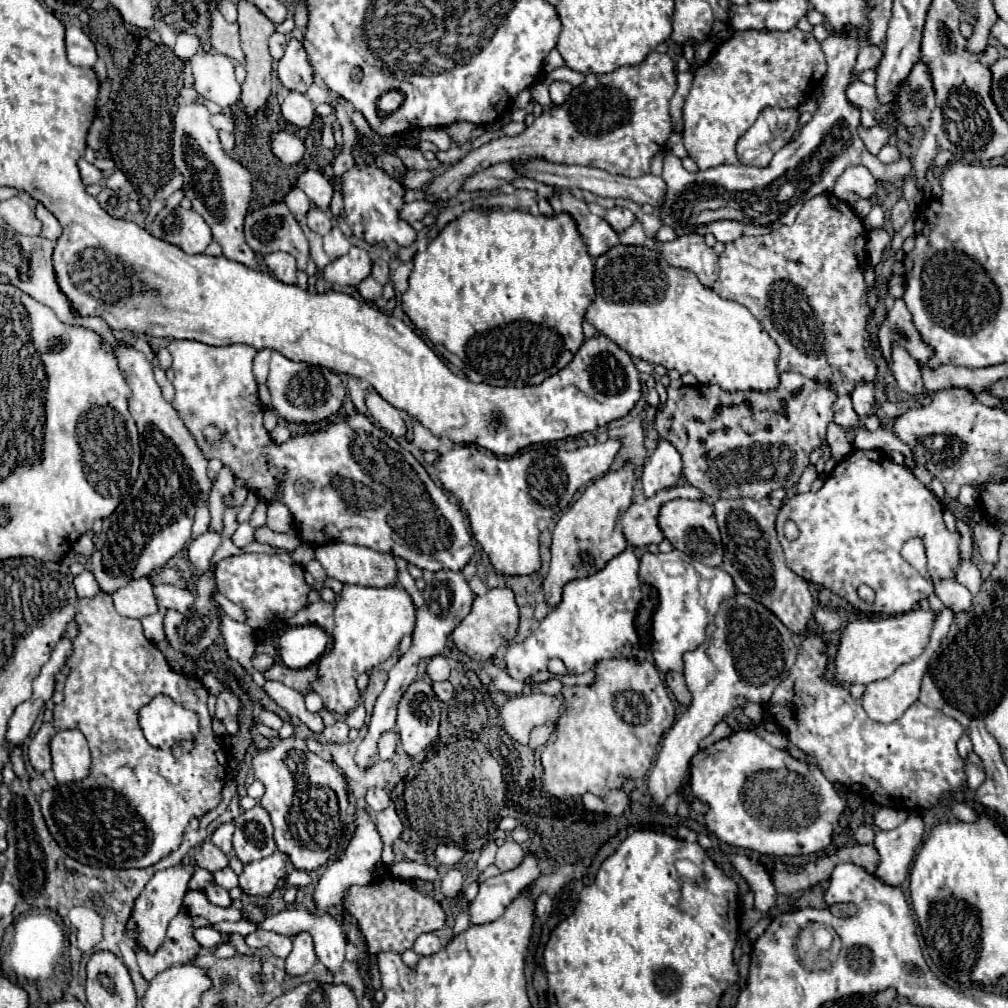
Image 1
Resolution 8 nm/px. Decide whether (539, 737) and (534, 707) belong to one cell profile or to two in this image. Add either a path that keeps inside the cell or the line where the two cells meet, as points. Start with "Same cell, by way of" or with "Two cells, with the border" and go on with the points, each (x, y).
Two cells, with the border (529, 747), (531, 731), (535, 727), (538, 727), (539, 725), (547, 725), (549, 723), (556, 724)

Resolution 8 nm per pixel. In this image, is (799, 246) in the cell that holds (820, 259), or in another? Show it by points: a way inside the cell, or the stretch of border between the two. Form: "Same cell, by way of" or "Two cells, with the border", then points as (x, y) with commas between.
Same cell, by way of (809, 257)

